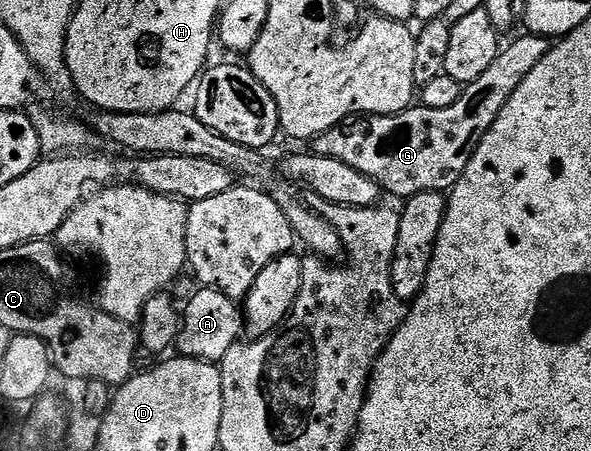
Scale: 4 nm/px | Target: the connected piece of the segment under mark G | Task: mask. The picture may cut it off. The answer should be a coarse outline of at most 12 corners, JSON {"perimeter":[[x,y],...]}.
{"perimeter":[[523,33],[445,109],[338,123],[314,154],[399,201],[450,192],[550,38]]}

